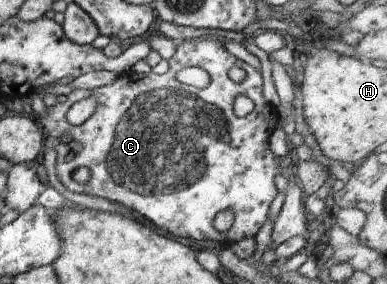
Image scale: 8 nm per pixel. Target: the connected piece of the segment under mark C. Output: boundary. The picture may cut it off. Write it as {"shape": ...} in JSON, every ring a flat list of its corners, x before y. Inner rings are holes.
{"shape":[[216,37,201,42,185,41,168,61,170,69,164,75,154,75,152,72,137,75,131,70,124,71,112,84,92,90,75,89,65,102,53,106,45,118,57,122,55,126,53,122,47,122,44,128,46,146,57,150,57,177,65,188,126,206,152,228,165,230,174,238,190,238,194,244,201,240,211,240,227,245,248,236,255,238,268,220,271,203,278,194,273,179,282,170,279,157,270,150,270,137,279,126,279,115,262,97,261,72,238,60,224,45],[234,65,247,73,247,78,240,84,231,81,228,76,229,69],[185,66,205,69,211,77,207,88,180,83,175,74],[240,95,247,96,254,103,253,111,245,117,236,117,232,106],[90,97,97,99,93,115,80,126,69,125,66,120,69,108],[73,141,83,145,78,154,70,151,69,143],[81,167,89,169,89,180,85,183,76,182,72,178,75,169],[225,209,232,213,234,220,227,232,219,233,214,228,214,221,217,214]]}

